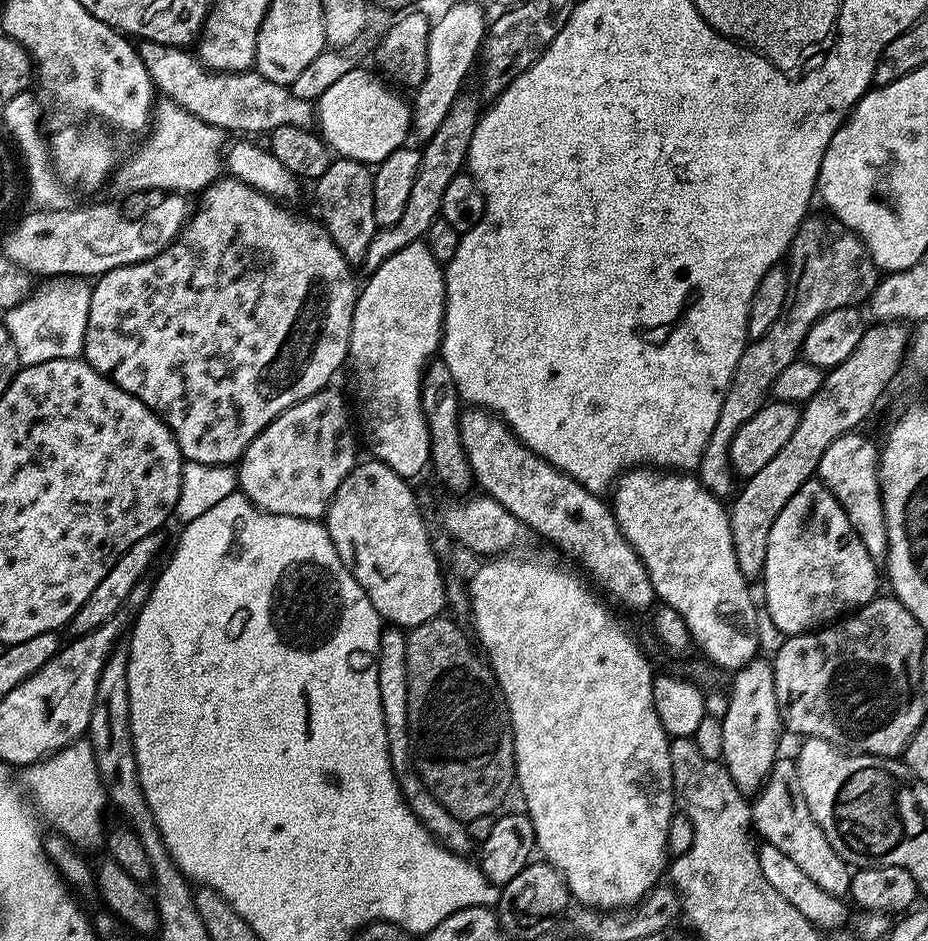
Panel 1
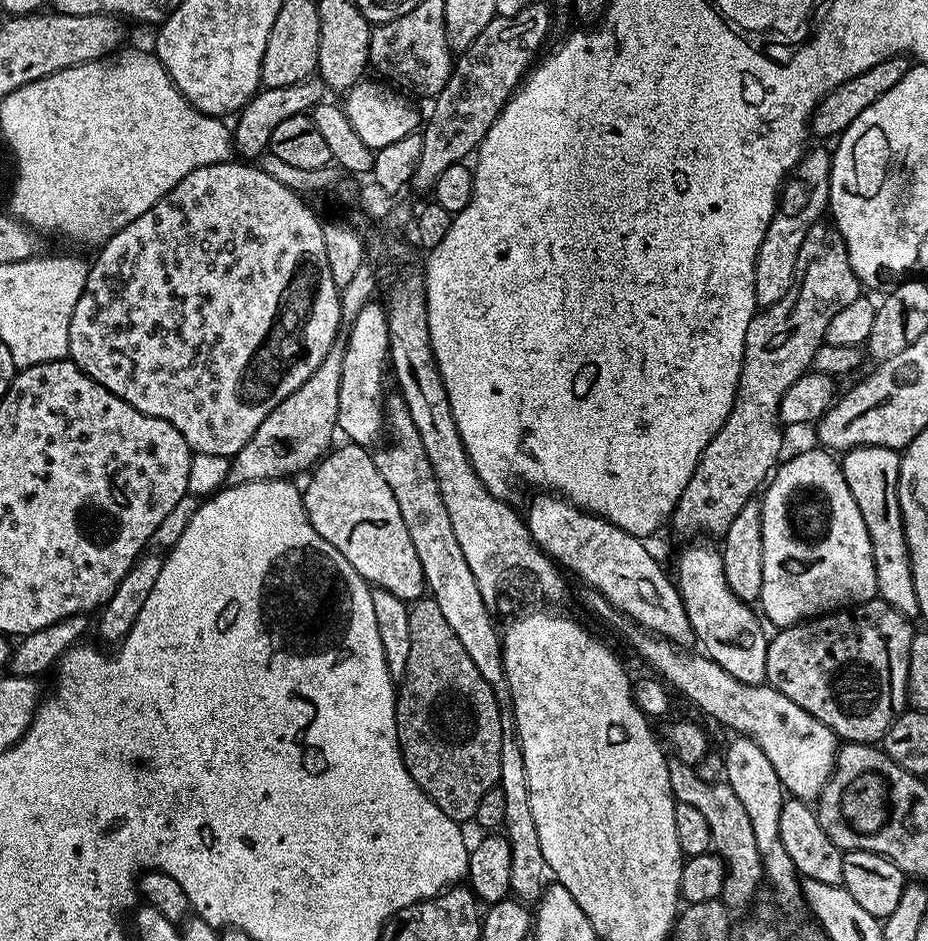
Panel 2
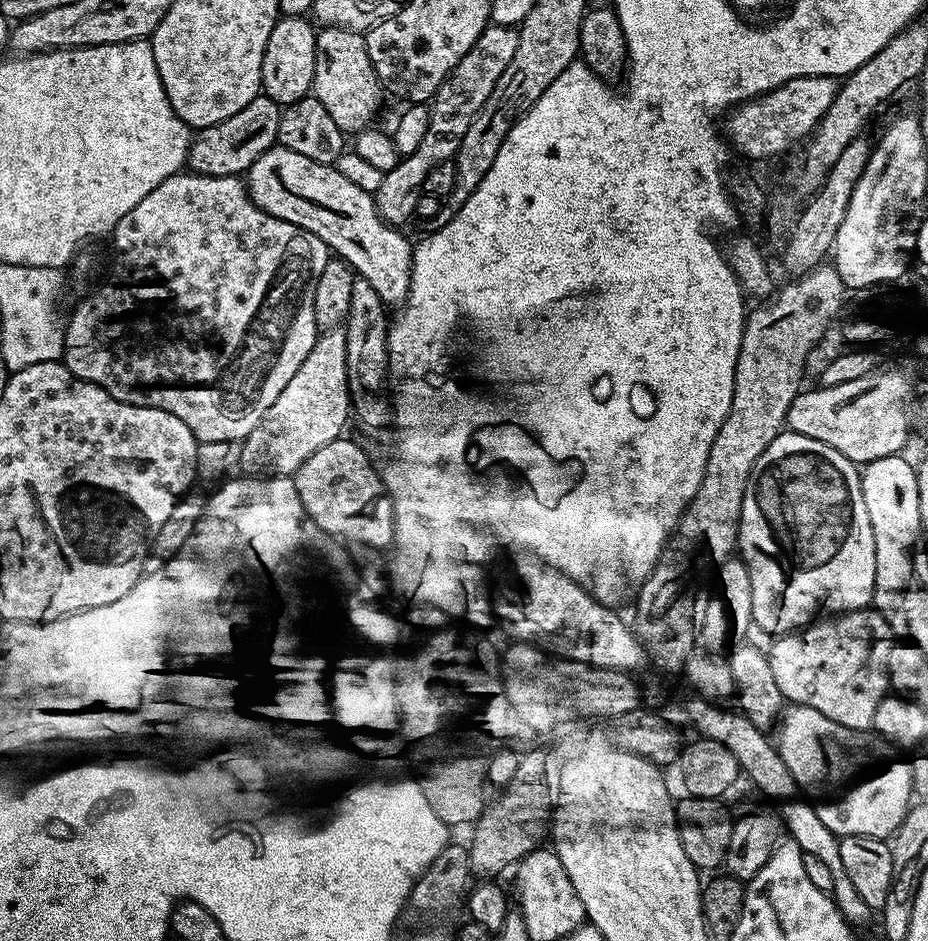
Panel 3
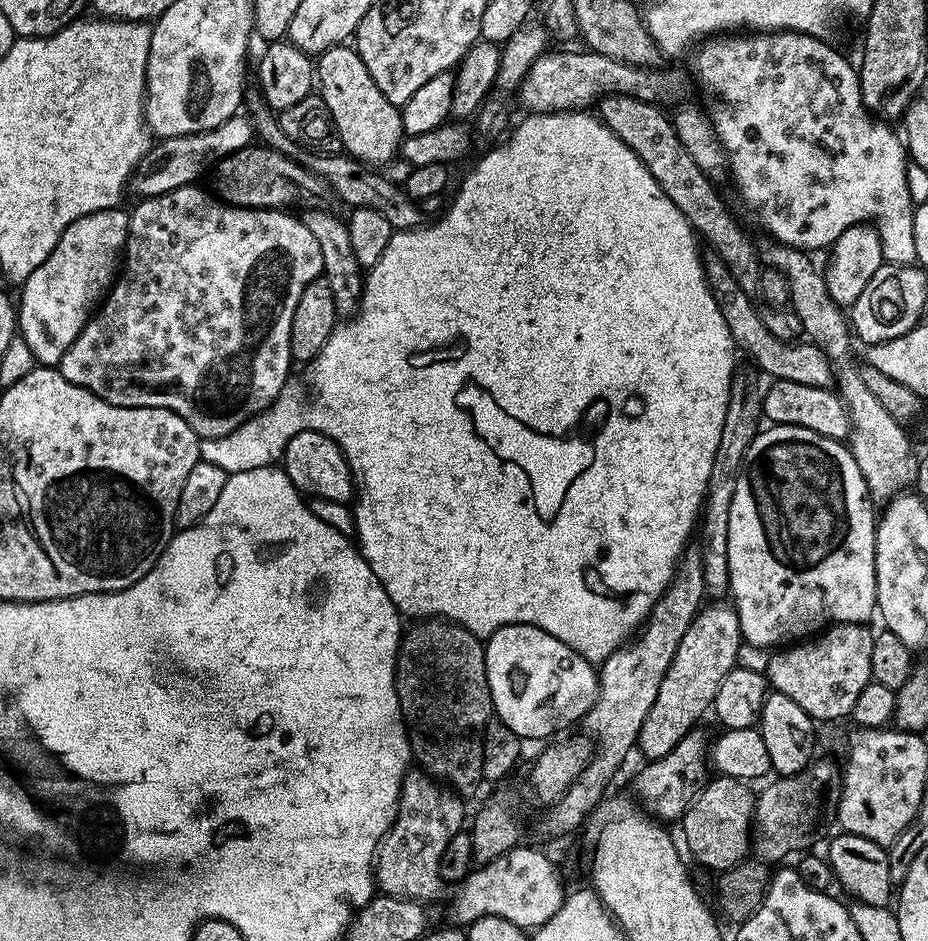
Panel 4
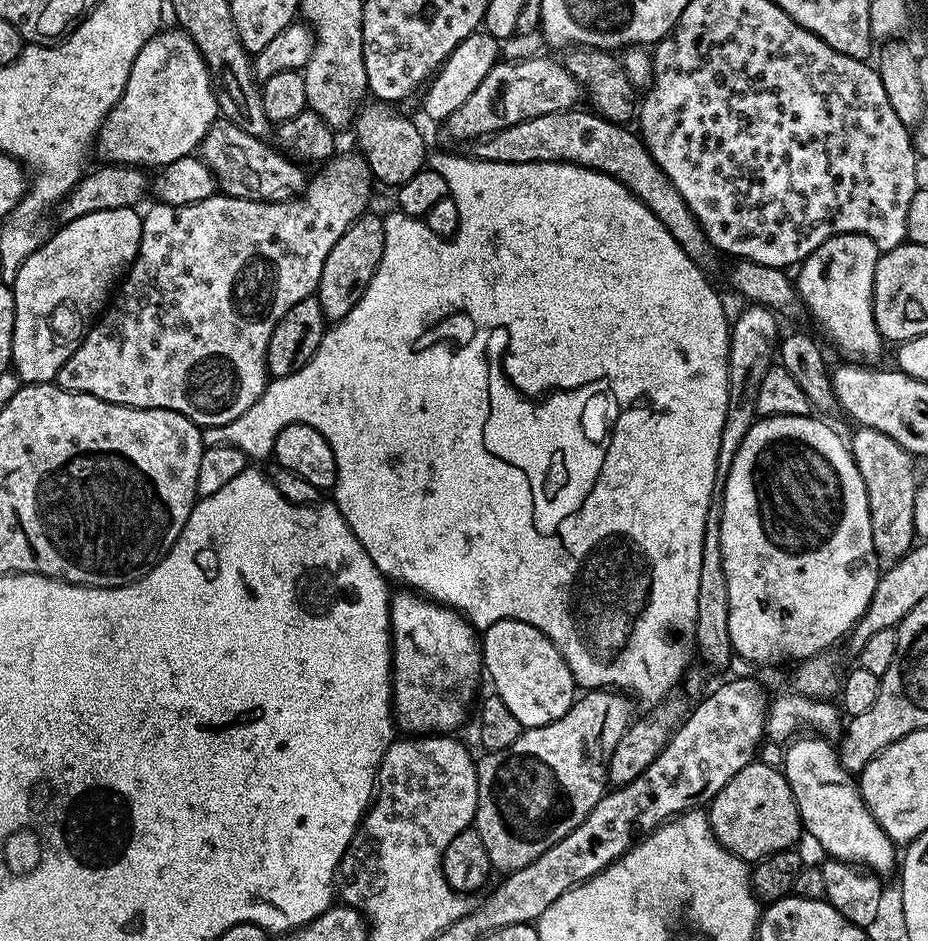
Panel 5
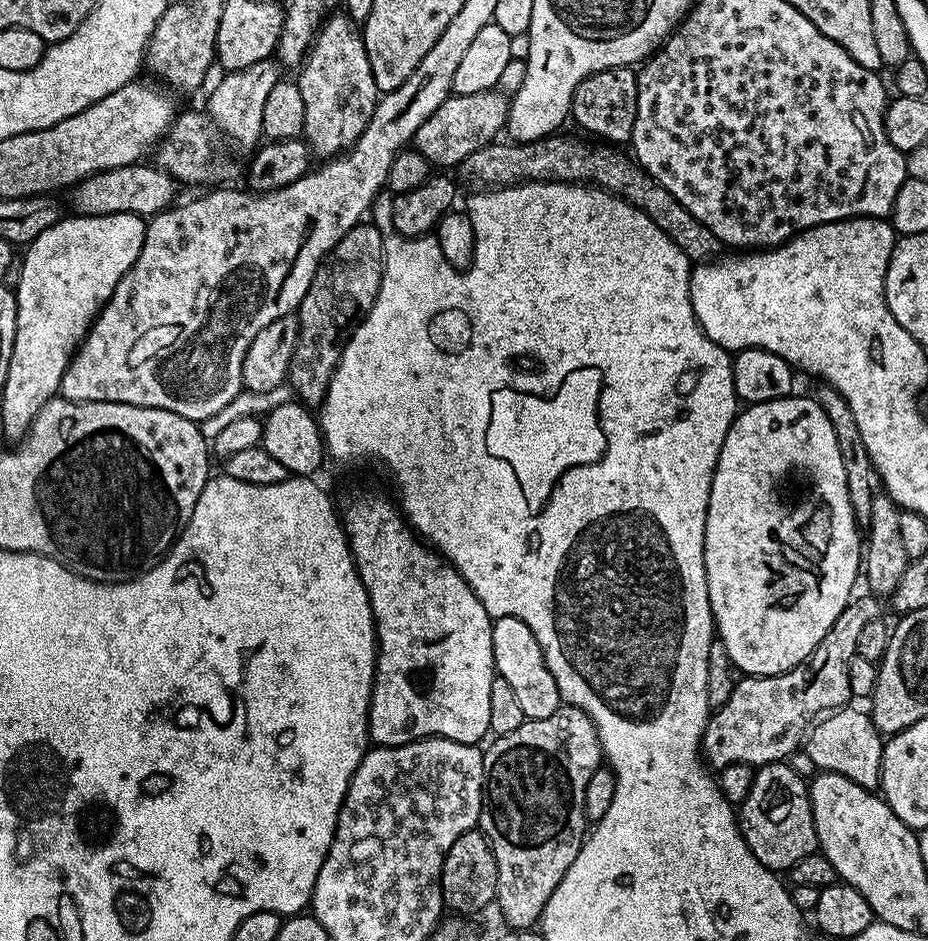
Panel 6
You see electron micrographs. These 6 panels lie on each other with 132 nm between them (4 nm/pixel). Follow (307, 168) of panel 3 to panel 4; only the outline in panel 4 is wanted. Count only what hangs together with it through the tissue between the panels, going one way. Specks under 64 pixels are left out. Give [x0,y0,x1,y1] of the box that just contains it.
[214,146,330,210]

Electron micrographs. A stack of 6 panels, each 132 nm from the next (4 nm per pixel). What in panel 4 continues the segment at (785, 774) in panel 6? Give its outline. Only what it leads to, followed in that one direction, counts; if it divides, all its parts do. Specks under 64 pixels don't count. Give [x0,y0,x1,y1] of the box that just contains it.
[683,775,756,874]

